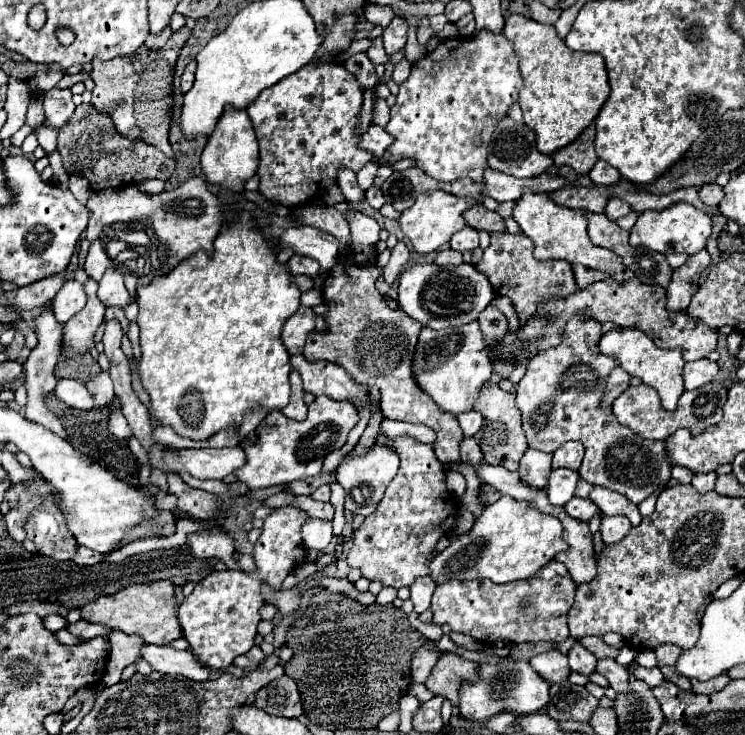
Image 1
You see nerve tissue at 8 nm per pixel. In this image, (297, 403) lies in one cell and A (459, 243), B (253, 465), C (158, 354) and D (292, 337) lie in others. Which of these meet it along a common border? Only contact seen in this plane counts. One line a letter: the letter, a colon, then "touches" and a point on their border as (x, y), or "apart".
A: apart
B: touches (293, 418)
C: touches (290, 390)
D: apart

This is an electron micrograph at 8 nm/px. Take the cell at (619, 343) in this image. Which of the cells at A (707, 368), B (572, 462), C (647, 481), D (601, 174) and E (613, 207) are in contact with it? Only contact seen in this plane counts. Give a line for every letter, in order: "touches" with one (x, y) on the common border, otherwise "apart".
A: touches (682, 376)
B: apart
C: touches (605, 354)
D: apart
E: apart

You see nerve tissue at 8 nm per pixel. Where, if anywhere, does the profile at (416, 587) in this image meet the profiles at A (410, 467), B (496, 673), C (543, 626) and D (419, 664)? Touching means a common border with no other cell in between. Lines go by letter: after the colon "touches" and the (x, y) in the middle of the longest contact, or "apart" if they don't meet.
A: touches (416, 578)
B: apart
C: touches (431, 597)
D: apart

